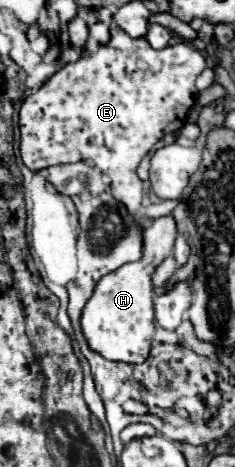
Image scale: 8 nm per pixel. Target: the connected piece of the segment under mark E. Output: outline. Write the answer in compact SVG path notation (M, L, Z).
M112 26L110 30L110 42L104 44L104 46L98 46L96 52L86 52L78 62L74 64L66 64L62 70L58 70L38 92L34 92L32 96L28 96L20 108L20 156L22 156L22 162L32 170L32 172L38 172L42 168L48 168L48 166L56 166L56 164L68 164L68 162L78 162L78 160L90 160L96 168L100 168L104 174L110 176L112 180L112 194L116 200L124 202L124 206L128 206L128 212L140 220L140 202L142 202L142 180L136 176L136 168L140 164L140 160L150 152L150 148L168 132L176 132L180 130L184 124L186 124L186 116L188 116L188 110L194 106L196 102L196 76L206 68L206 60L204 56L192 48L192 46L186 46L184 42L180 44L174 44L174 46L166 46L162 50L154 50L146 38L128 38L128 34L124 34L124 30L120 30L118 26Z

